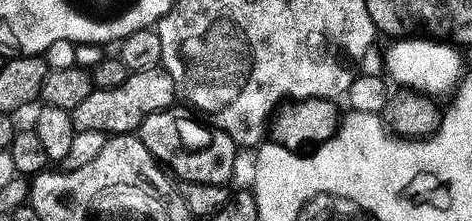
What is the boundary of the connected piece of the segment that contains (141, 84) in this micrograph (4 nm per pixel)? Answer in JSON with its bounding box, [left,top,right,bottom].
[71,68,176,137]

